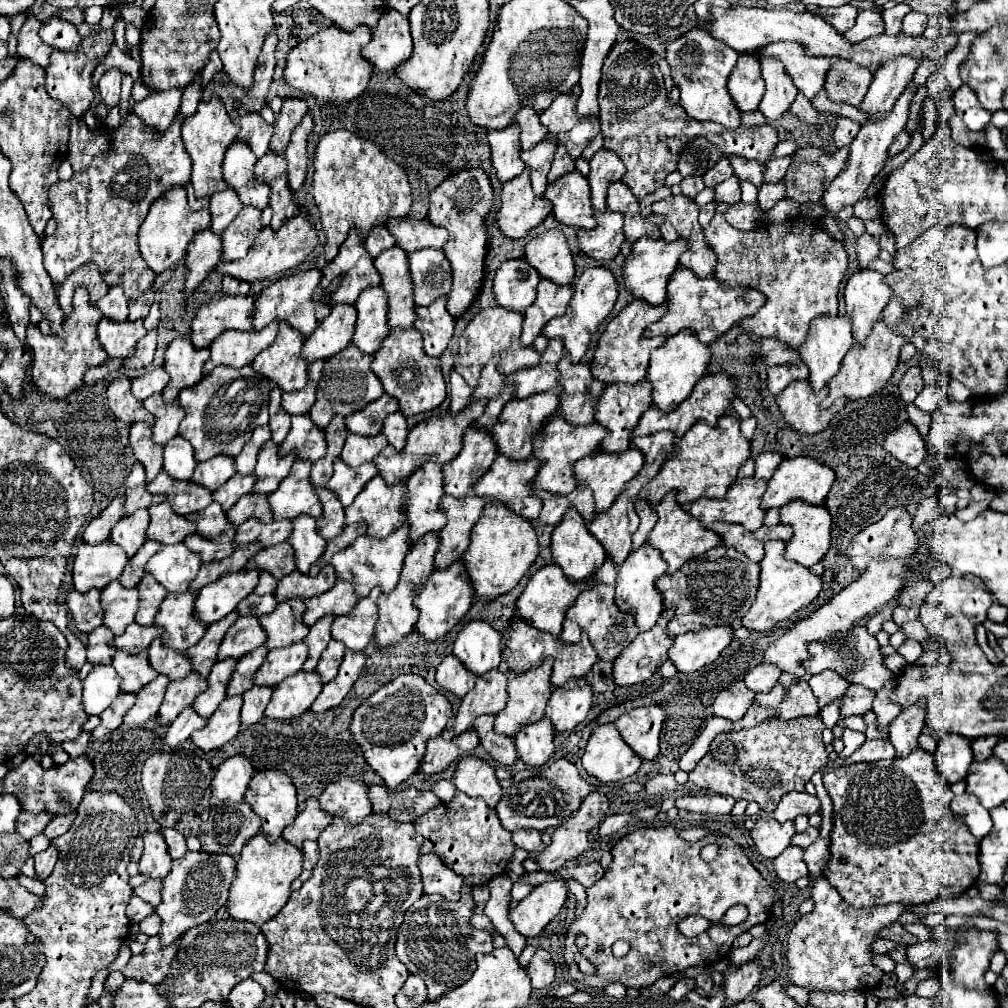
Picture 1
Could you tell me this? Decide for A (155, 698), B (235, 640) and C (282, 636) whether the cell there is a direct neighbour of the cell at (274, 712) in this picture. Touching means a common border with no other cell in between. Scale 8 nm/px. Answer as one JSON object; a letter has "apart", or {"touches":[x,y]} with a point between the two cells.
{"A":"apart","B":"apart","C":"apart"}

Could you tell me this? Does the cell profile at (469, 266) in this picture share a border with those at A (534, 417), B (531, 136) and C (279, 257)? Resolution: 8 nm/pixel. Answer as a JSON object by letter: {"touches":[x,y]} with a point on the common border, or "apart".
{"A":"apart","B":"apart","C":"apart"}

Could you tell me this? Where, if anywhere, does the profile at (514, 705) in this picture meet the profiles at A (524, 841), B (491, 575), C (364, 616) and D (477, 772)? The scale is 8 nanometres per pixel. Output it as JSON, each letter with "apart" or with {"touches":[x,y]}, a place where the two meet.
{"A":"apart","B":"apart","C":"apart","D":"apart"}

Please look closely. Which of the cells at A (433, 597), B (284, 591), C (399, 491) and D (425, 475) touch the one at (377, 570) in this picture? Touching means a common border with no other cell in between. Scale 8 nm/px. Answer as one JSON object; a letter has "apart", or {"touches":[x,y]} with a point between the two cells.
{"A":"apart","B":{"touches":[334,571]},"C":{"touches":[387,536]},"D":{"touches":[407,535]}}

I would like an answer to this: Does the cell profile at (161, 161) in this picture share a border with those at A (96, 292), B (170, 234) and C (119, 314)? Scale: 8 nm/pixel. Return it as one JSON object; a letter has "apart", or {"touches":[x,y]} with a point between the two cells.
{"A":{"touches":[98,270]},"B":{"touches":[144,221]},"C":{"touches":[123,290]}}

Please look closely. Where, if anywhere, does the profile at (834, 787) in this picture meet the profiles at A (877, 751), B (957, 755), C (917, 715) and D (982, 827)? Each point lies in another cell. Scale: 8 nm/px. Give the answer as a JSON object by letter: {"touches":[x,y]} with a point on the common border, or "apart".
{"A":{"touches":[869,762]},"B":{"touches":[939,772]},"C":{"touches":[908,755]},"D":{"touches":[961,823]}}

